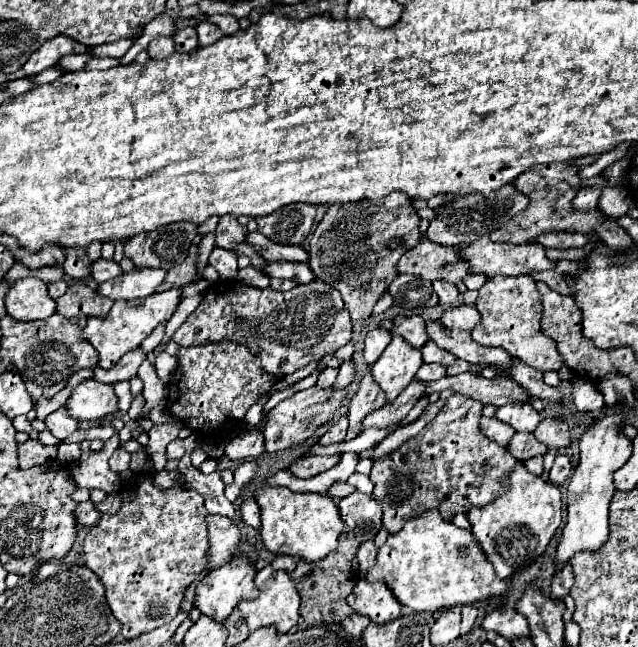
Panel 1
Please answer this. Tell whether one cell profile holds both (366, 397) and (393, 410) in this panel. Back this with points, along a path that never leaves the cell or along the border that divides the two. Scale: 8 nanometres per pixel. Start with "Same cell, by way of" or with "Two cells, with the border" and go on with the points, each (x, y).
Two cells, with the border (360, 433), (359, 428), (362, 424), (362, 419), (368, 413), (381, 409), (387, 401)

